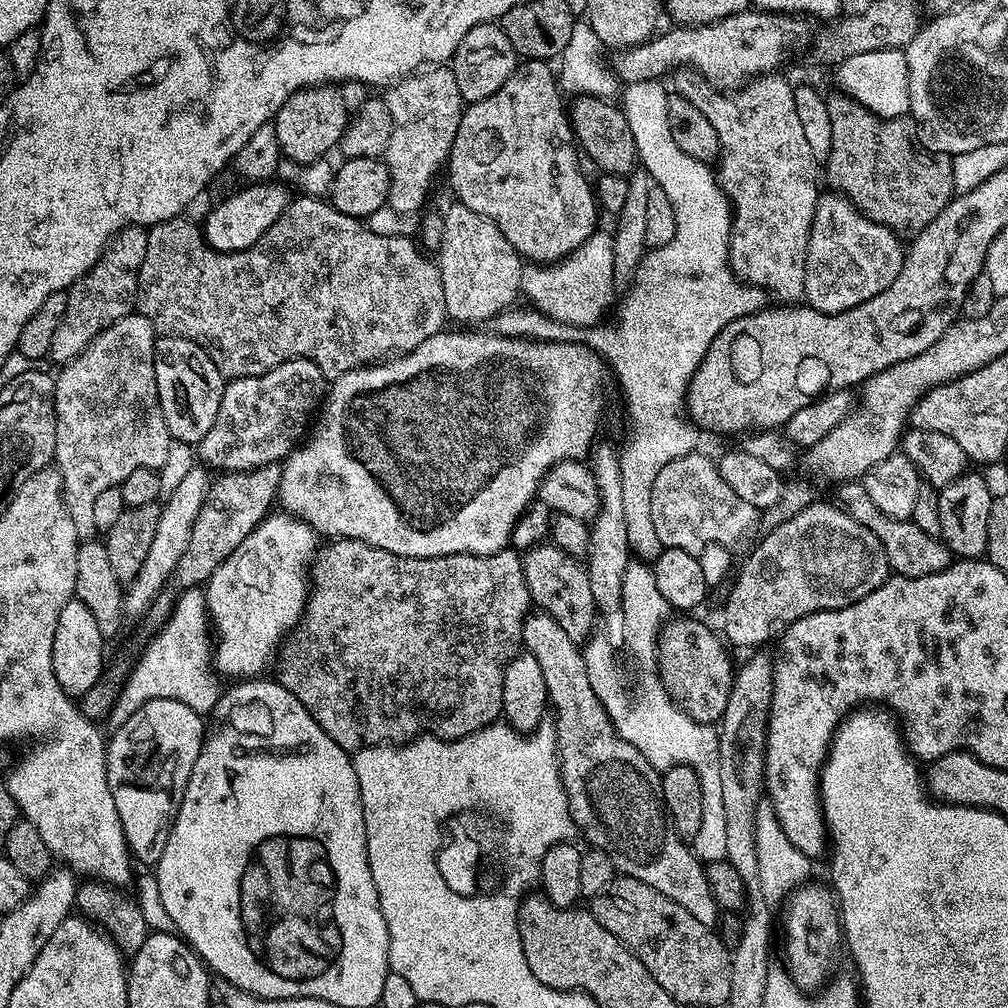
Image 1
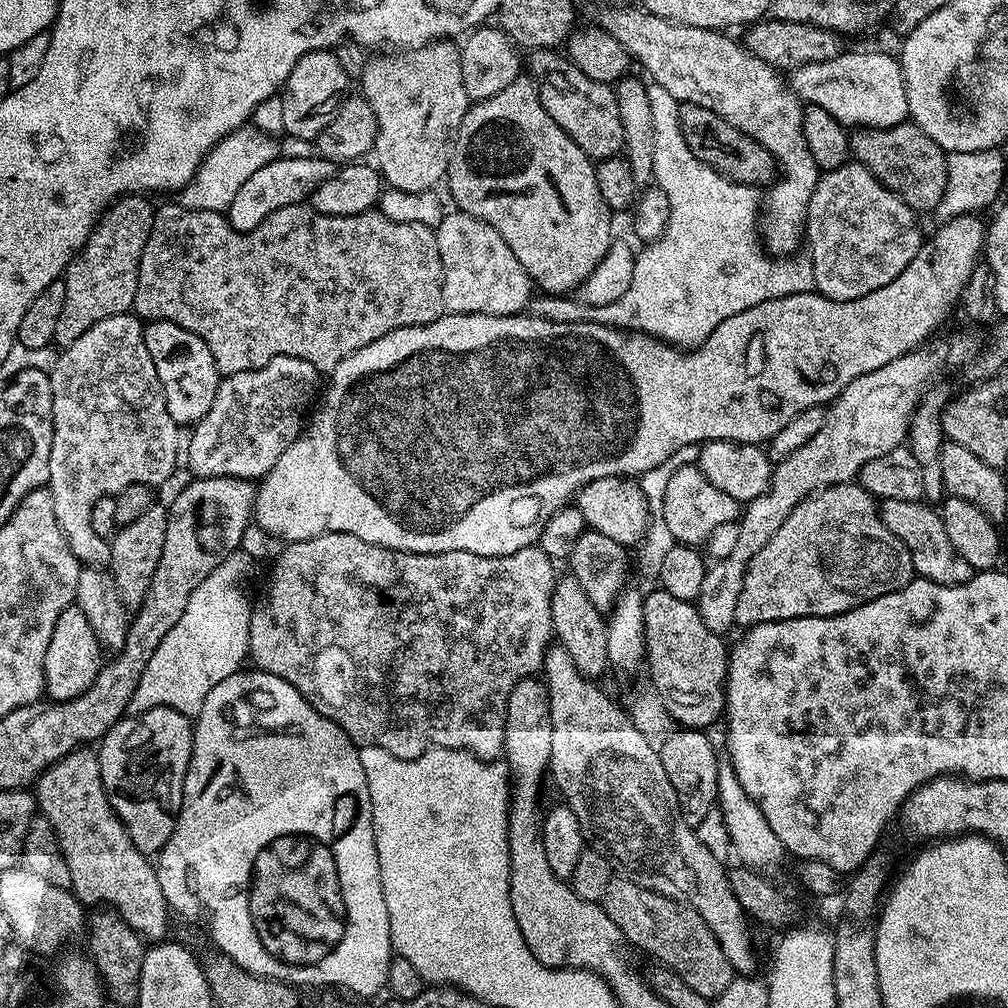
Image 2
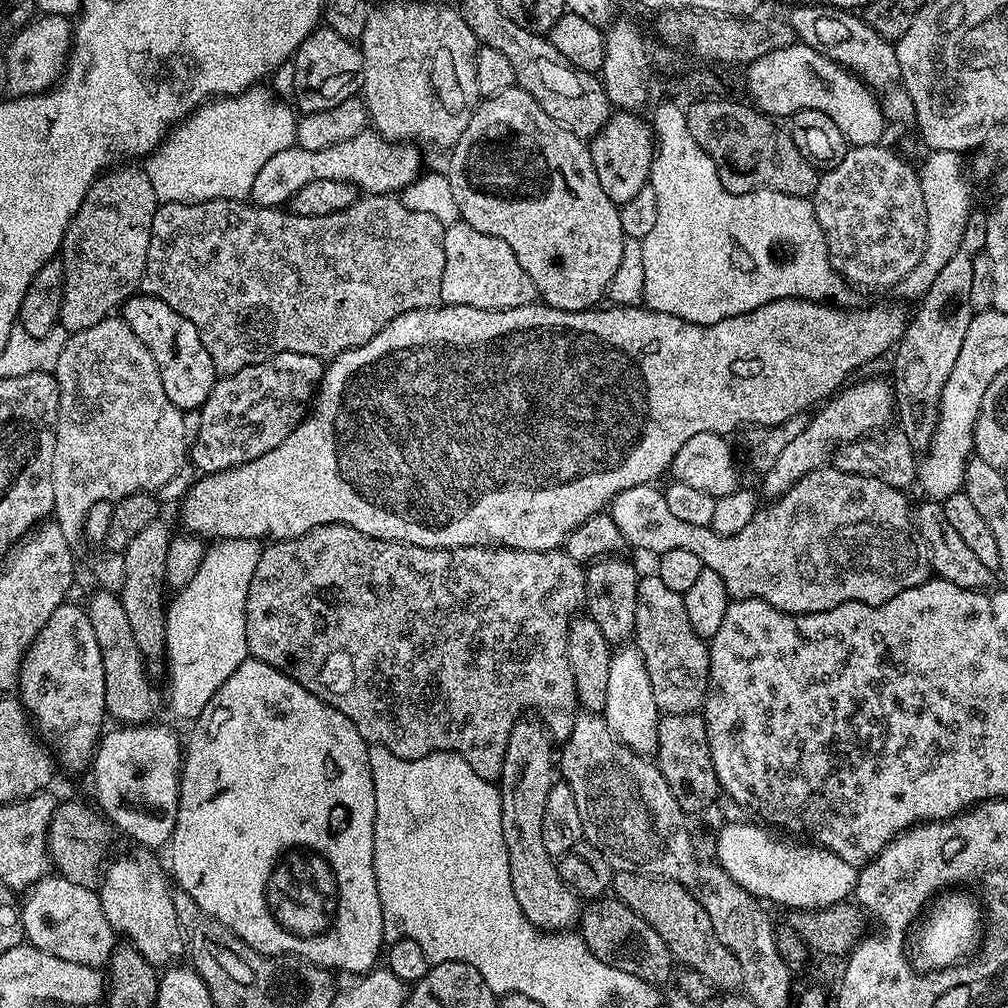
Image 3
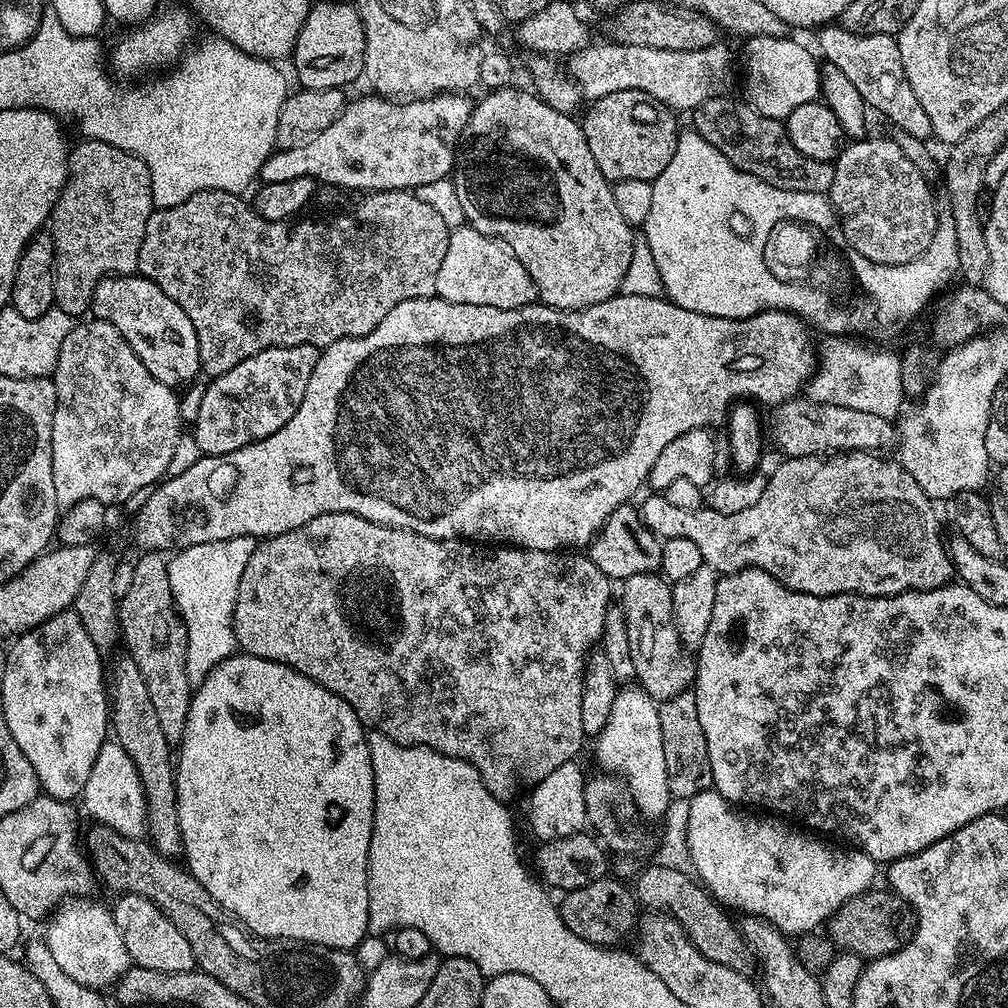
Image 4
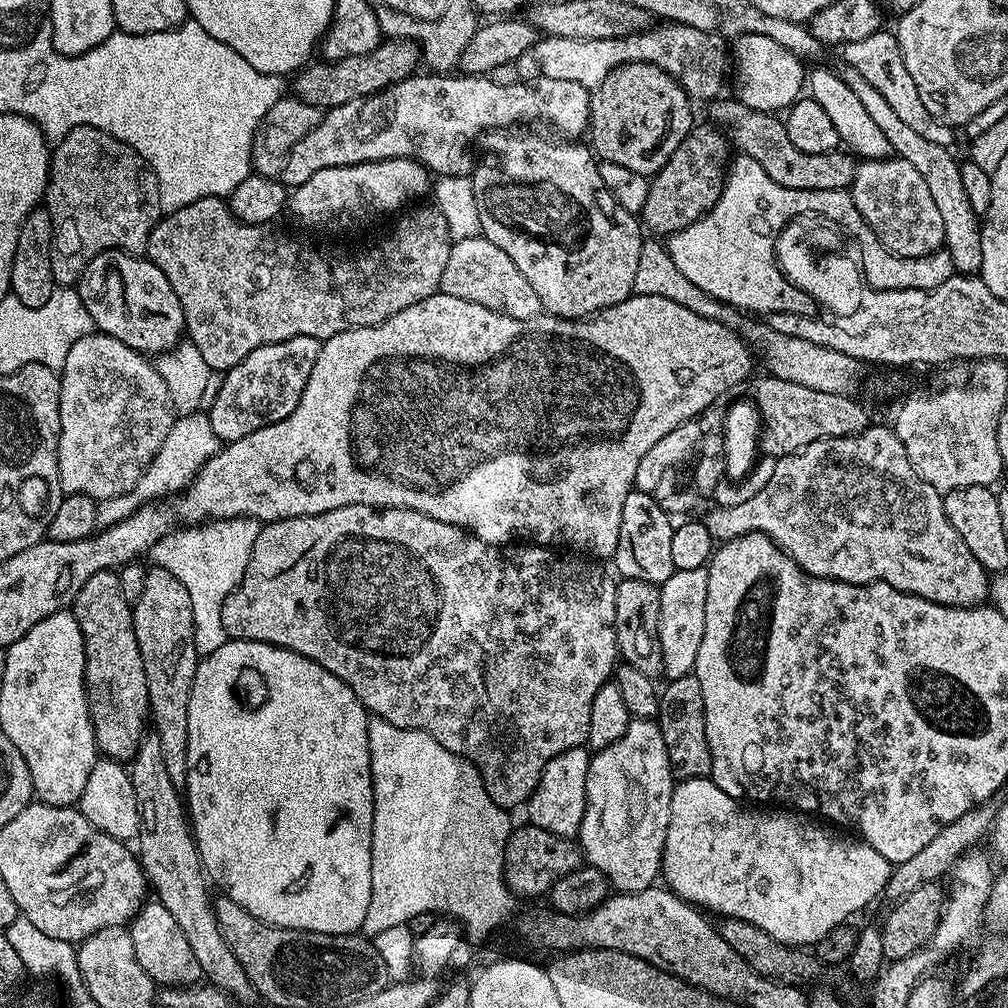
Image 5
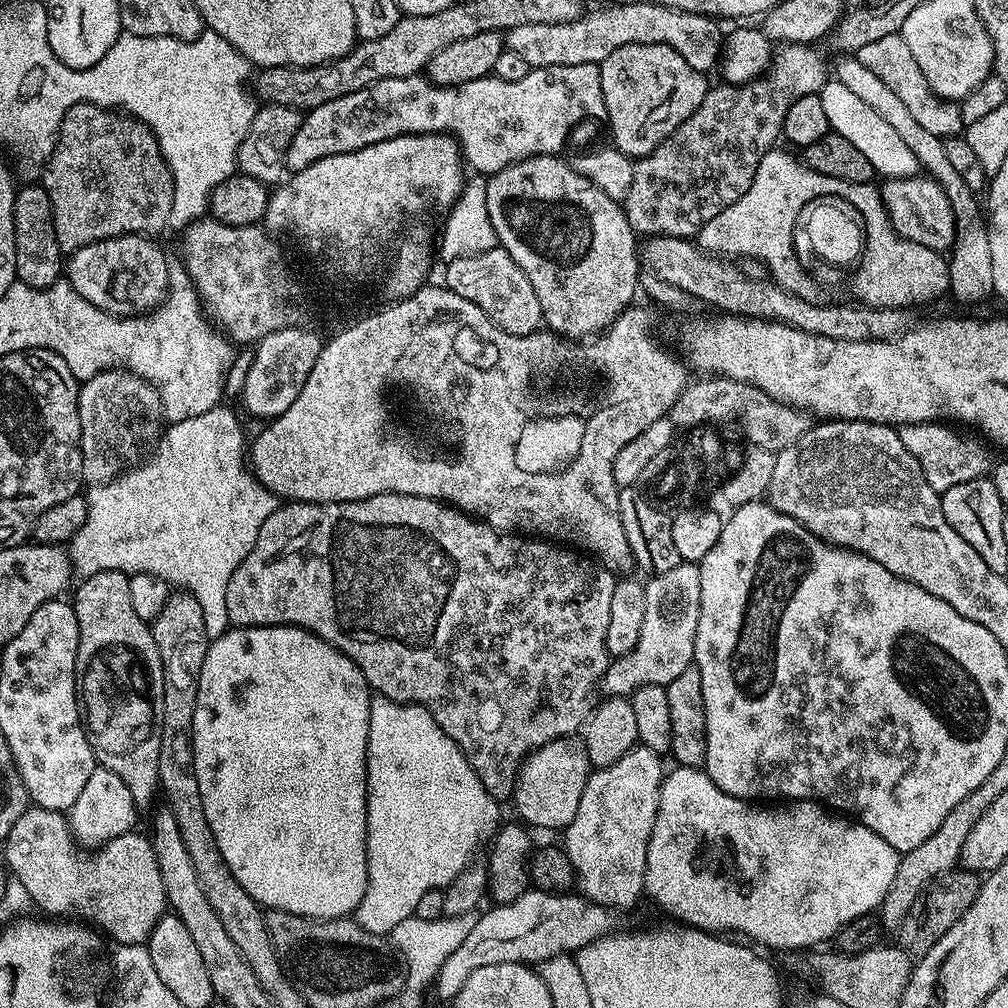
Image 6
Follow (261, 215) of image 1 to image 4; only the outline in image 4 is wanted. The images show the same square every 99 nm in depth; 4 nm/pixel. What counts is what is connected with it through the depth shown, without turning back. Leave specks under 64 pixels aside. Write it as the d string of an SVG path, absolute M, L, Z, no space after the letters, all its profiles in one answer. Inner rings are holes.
M454 92L407 102L371 95L347 103L337 120L302 146L274 151L261 167L259 179L277 184L308 176L321 185L353 188L360 192L356 194L415 190L426 182L449 179L458 163L458 145L473 114L473 101Z

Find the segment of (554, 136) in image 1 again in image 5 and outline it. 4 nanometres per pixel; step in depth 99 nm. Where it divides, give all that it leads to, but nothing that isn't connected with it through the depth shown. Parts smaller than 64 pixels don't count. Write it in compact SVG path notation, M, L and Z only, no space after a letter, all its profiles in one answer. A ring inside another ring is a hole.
M493 128L483 133L479 141L480 148L484 153L478 156L478 163L470 173L470 179L474 186L474 202L478 202L478 218L480 219L480 230L485 240L494 242L498 250L506 250L526 274L526 282L534 286L534 294L538 294L538 302L541 309L549 316L561 316L567 320L582 320L585 316L592 316L601 312L603 308L614 306L625 300L627 296L633 295L634 274L638 271L638 254L642 254L642 246L645 237L642 233L642 224L633 213L625 210L616 200L615 195L608 191L606 182L600 173L600 164L591 147L584 142L573 142L568 138L556 138L560 140L547 140L544 136L535 136L528 130L513 130L512 128Z

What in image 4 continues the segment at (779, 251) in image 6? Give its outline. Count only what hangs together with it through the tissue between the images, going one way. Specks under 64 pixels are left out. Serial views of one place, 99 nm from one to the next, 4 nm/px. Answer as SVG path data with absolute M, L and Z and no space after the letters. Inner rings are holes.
M694 130L687 131L681 131L677 135L674 158L670 158L670 162L666 162L666 170L662 170L662 174L658 174L656 179L652 181L654 199L650 205L650 214L646 214L642 225L642 234L646 238L646 242L650 242L650 254L654 254L654 263L658 266L658 274L664 283L663 295L672 303L682 306L682 310L694 310L703 316L745 320L751 316L756 316L760 312L792 312L811 325L817 333L819 333L818 331L824 332L823 334L828 336L852 334L856 324L858 324L857 316L849 312L840 312L840 308L832 308L826 305L826 302L817 302L812 296L812 292L808 292L804 288L780 288L780 284L776 284L776 280L772 280L772 276L768 276L768 272L764 272L764 264L762 263L762 258L768 246L768 243L764 241L764 236L768 236L768 228L772 228L772 223L775 220L780 220L780 216L800 216L800 220L825 222L829 219L828 212L830 216L829 201L818 194L802 194L798 190L778 190L778 186L770 186L770 182L762 182L748 172L740 172L714 145L706 142L706 138L702 138Z

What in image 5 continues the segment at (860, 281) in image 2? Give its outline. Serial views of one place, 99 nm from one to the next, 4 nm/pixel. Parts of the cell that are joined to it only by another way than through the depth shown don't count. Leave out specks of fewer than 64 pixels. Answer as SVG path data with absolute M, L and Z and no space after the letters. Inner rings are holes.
M887 158L857 163L850 195L859 219L868 223L867 231L876 235L877 242L886 251L913 260L944 248L942 210L938 210L926 178L910 162Z

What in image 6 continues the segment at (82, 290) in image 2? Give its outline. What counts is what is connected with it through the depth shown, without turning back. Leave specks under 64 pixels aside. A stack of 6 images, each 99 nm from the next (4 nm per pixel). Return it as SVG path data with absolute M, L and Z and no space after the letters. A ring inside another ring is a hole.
M79 104L74 106L66 114L66 118L60 127L58 142L50 154L47 164L42 173L42 186L50 198L52 207L52 217L54 218L54 238L58 238L58 246L61 253L71 254L77 252L82 246L90 246L90 242L98 242L106 238L115 236L150 236L159 237L160 231L168 228L170 218L170 206L174 202L174 186L172 185L172 175L168 169L168 164L164 160L164 155L160 153L160 144L156 136L140 120L134 120L127 114L121 114L116 110L100 108L97 104Z

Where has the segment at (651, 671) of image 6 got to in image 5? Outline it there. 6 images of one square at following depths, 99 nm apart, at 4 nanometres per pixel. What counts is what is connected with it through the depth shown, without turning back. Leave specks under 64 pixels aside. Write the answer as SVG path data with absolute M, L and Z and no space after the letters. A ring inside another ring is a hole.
M707 567L698 570L673 572L666 582L659 585L660 613L656 638L662 654L663 675L668 680L689 675L695 669L698 646L702 646L702 630L706 630L706 586L708 585Z

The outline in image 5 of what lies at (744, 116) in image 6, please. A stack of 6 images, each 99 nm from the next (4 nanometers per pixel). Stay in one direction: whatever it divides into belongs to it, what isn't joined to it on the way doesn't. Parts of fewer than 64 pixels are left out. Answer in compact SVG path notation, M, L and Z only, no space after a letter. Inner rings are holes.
M693 127L678 150L670 154L666 166L662 166L651 177L646 204L639 213L645 229L653 228L656 232L664 232L663 234L677 232L704 215L720 196L720 189L726 179L725 169L720 169L720 160L729 159L730 141L719 127L707 127Z

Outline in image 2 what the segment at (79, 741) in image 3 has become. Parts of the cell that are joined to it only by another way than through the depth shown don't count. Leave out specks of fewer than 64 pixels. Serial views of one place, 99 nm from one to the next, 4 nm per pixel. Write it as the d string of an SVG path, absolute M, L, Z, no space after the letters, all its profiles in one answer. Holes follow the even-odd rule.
M75 606L62 610L58 614L58 622L54 622L54 634L50 634L50 646L46 646L46 662L44 663L44 691L53 701L73 700L81 696L94 682L102 663L102 649L98 638L94 638L94 630L90 630L90 622L86 622L86 614Z

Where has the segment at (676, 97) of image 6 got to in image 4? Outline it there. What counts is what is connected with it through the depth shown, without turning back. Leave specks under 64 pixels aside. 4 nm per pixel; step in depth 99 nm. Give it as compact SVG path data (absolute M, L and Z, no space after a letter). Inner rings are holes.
M618 90L600 100L591 101L589 110L582 116L586 146L598 162L598 170L609 182L618 180L655 180L666 162L674 158L676 149L677 113L642 90Z

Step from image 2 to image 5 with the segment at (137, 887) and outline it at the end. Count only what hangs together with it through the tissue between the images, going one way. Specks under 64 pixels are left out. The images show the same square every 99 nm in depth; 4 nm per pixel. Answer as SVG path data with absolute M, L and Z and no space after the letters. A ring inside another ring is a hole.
M159 902L145 903L133 918L130 931L138 966L142 966L142 970L146 970L146 974L150 974L150 978L155 980L157 985L184 988L187 984L201 983L198 958L194 958L194 950L190 950L190 942L186 942L182 926L174 922L166 906L162 906Z

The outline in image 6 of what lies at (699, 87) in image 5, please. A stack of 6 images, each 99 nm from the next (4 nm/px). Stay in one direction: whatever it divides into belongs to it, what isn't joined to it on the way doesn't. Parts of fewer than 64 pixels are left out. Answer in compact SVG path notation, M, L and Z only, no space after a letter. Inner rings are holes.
M616 4L613 8L585 11L576 20L557 24L531 24L509 28L506 32L507 51L526 58L533 68L542 66L578 66L599 64L618 46L627 44L665 44L682 54L694 70L708 74L717 67L722 47L722 31L715 19L696 12L648 4Z

